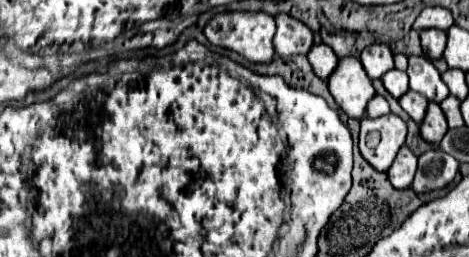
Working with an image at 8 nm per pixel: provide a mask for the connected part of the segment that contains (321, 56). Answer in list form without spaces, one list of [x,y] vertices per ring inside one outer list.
[[[318,43],[318,45],[312,45],[312,49],[308,53],[308,61],[320,79],[328,79],[328,75],[334,71],[334,67],[338,63],[338,57],[328,45]]]

